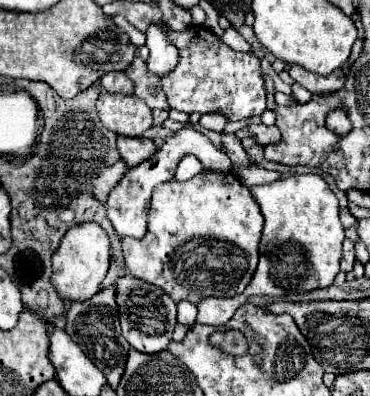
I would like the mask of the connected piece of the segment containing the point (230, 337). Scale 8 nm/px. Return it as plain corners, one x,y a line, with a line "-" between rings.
223,331
223,333
213,333
211,335
211,343
213,345
219,345
225,353
231,353
231,355
245,355
247,353
247,339
243,333
239,331

